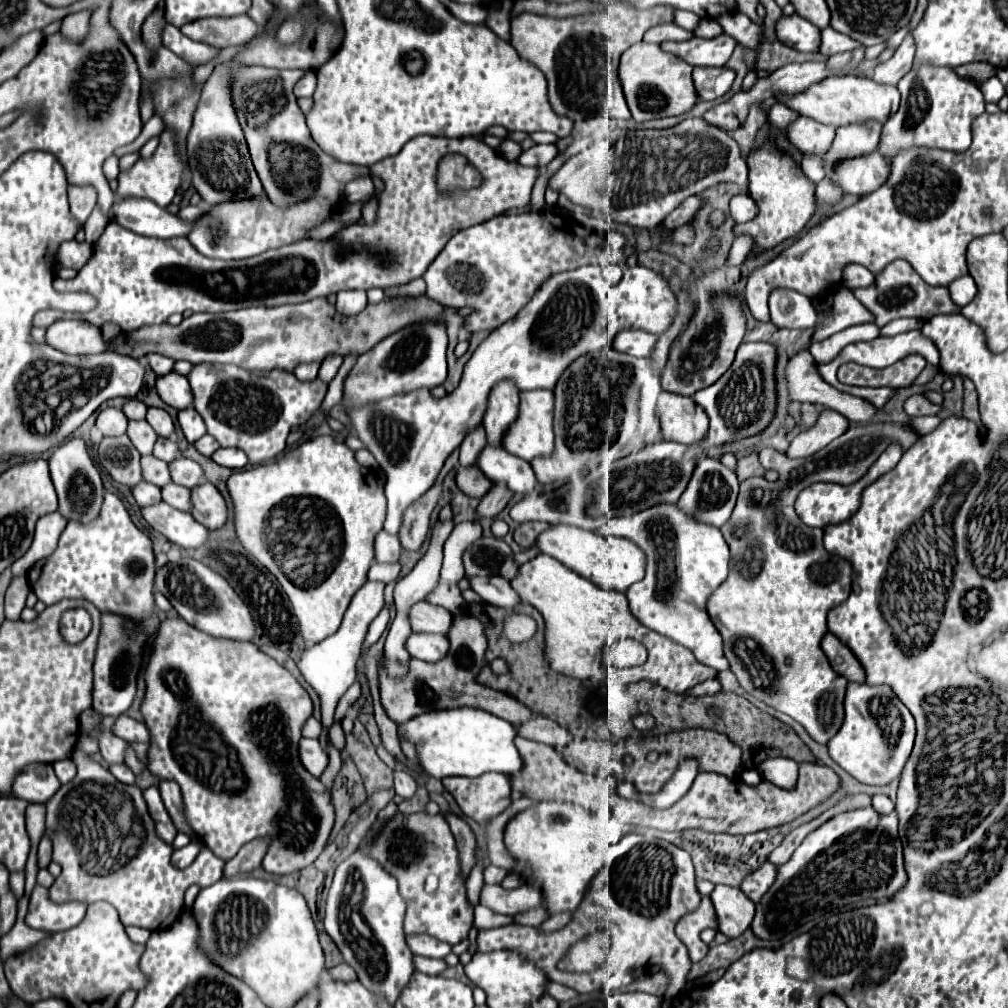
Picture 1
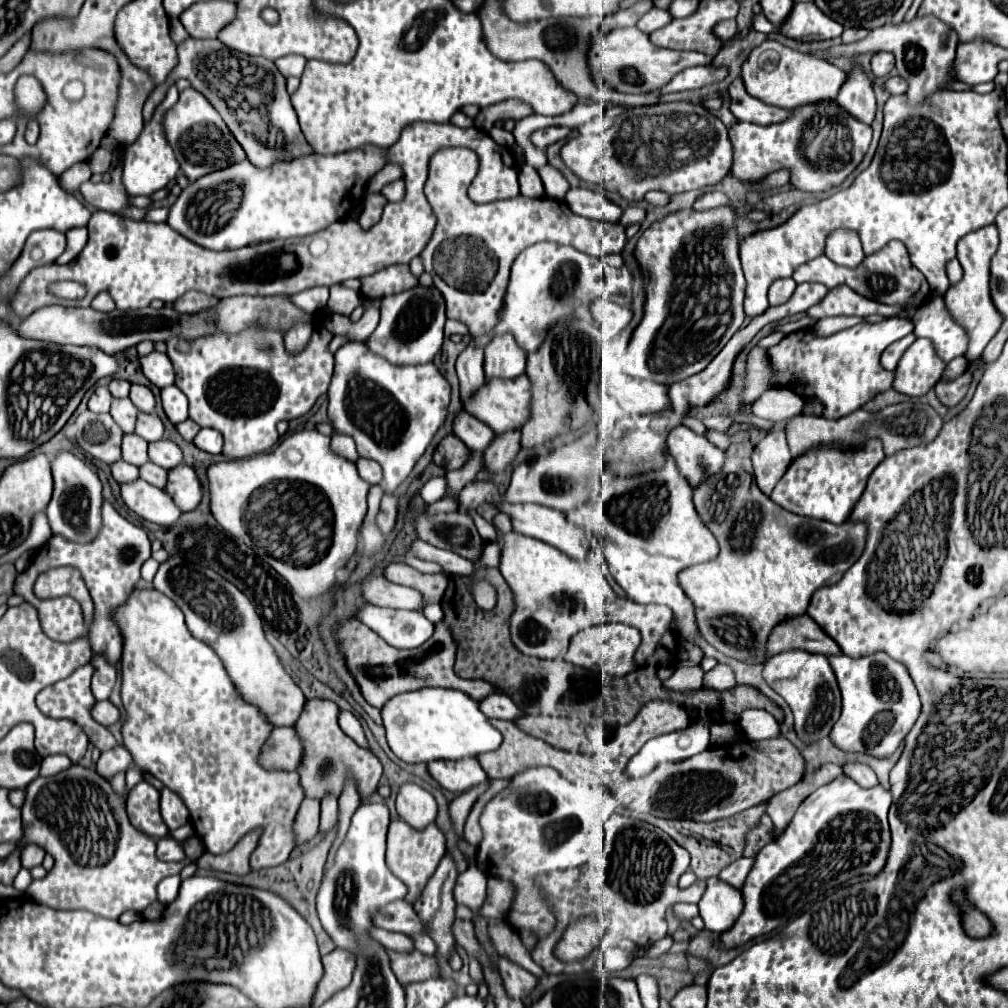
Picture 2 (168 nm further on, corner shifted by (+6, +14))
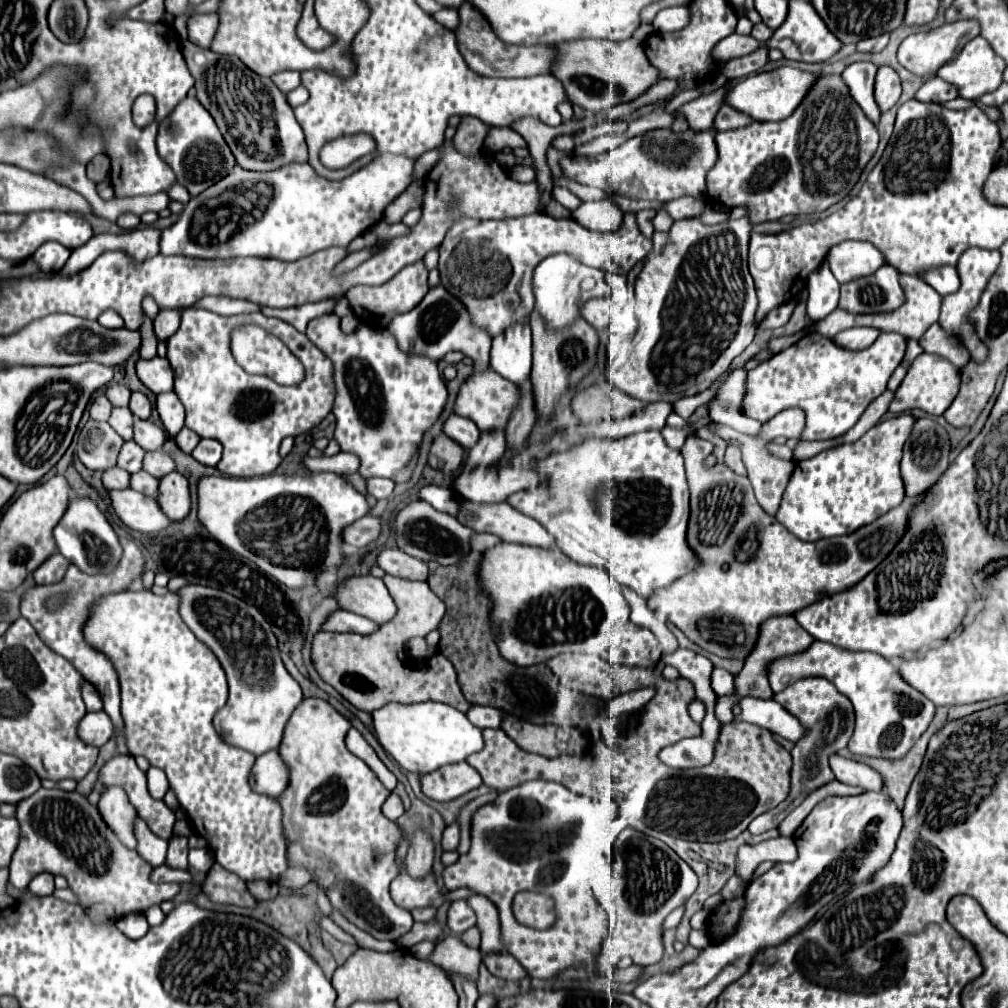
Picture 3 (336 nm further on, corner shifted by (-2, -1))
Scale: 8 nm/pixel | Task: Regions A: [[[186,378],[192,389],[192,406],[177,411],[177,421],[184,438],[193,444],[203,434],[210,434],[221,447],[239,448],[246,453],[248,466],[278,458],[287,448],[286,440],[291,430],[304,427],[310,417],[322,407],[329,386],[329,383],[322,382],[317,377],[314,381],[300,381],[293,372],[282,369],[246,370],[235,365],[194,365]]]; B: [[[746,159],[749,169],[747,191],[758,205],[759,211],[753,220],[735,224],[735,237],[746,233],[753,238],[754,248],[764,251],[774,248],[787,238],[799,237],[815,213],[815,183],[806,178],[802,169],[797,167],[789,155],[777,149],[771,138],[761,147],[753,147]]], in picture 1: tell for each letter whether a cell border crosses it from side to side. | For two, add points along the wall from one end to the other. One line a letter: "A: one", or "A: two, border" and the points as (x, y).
A: two, border (190, 407), (203, 421), (207, 433)
B: one

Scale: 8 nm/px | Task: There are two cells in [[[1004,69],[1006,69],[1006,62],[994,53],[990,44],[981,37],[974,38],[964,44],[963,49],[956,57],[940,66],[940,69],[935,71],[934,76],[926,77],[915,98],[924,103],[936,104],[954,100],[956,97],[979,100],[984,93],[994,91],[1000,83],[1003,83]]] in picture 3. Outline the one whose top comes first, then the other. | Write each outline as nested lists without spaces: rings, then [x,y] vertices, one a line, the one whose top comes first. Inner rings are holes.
[[[979,37],[964,44],[958,55],[940,66],[940,69],[935,71],[935,75],[940,79],[944,79],[944,81],[948,81],[948,83],[956,85],[960,97],[979,100],[984,93],[994,91],[999,87],[1000,83],[1003,83],[1002,75],[1004,69],[1006,69],[1006,62],[994,53],[988,42]]]
[[[937,75],[926,77],[922,87],[918,90],[915,98],[924,103],[941,104],[951,99],[960,97],[958,88],[944,79],[940,79]]]

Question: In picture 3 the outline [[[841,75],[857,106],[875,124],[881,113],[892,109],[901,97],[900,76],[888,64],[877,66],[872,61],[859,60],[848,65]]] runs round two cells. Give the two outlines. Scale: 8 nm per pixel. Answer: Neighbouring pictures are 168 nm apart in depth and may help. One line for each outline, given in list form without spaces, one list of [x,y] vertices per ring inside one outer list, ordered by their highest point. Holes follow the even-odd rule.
[[[859,60],[848,65],[841,74],[847,82],[857,106],[864,110],[868,119],[878,124],[880,109],[874,100],[874,83],[879,66],[869,60]]]
[[[888,64],[879,66],[874,83],[874,100],[880,112],[884,113],[892,109],[898,103],[901,93],[898,73]]]

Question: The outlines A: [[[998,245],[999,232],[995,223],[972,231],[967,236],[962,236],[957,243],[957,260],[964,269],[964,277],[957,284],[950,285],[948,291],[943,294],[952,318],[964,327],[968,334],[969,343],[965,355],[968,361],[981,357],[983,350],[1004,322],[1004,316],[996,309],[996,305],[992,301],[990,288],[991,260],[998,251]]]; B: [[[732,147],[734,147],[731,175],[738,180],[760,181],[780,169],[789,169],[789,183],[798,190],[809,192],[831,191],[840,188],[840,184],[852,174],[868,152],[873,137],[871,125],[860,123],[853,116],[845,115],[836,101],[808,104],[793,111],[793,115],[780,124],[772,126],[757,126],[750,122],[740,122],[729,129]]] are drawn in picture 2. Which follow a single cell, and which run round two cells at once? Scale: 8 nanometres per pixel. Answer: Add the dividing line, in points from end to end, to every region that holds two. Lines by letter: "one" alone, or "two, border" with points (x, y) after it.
A: one
B: one

